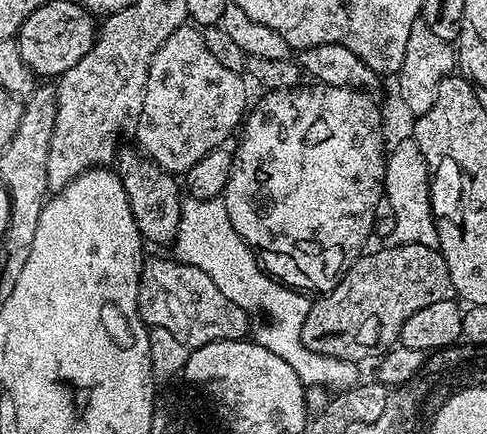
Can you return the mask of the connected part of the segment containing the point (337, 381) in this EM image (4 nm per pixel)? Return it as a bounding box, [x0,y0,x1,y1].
[172,198,360,392]

